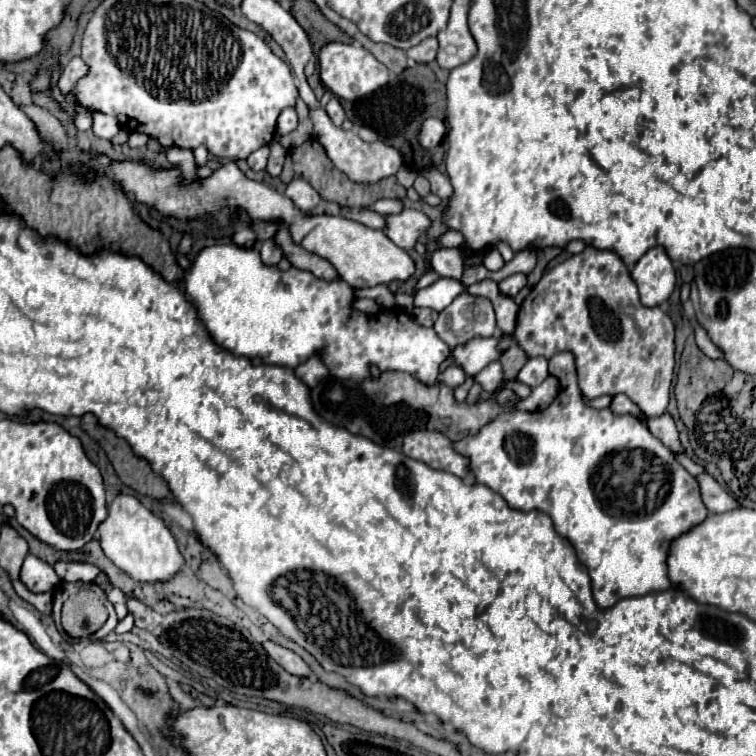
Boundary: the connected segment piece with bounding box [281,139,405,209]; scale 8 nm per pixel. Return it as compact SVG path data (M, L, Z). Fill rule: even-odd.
M309 139L305 141L303 145L299 147L293 147L289 153L287 153L287 159L285 159L285 165L283 165L283 173L281 173L281 179L285 183L289 183L293 177L303 177L307 183L311 183L311 187L325 199L325 201L331 201L331 203L337 203L339 207L349 207L349 209L361 209L361 207L369 207L371 203L383 199L383 197L389 197L389 199L405 199L405 193L401 193L401 185L397 181L397 177L387 177L387 179L381 179L379 183L373 183L373 185L361 185L361 183L353 183L345 177L345 173L337 171L331 163L331 159L327 157L325 149L315 141L315 139Z

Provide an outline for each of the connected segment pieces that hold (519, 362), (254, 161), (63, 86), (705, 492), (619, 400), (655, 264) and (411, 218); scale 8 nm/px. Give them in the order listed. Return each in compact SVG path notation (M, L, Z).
M511 345L511 349L507 349L501 357L499 357L501 365L503 365L503 385L513 381L519 373L519 369L525 365L527 355L523 353L523 349L519 349L517 345Z
M261 147L261 149L257 149L255 153L251 153L247 157L247 163L253 171L261 171L267 165L267 157L269 157L269 147Z
M73 57L67 67L63 69L63 75L59 79L59 89L61 93L71 93L73 91L73 85L79 77L87 75L87 65L81 61L81 57Z
M701 473L695 477L695 481L699 483L703 505L707 507L709 513L725 513L737 507L737 501L731 497L731 493L721 489L721 485L711 475Z
M615 395L609 409L615 413L615 415L633 415L633 417L641 417L641 409L627 397L627 395Z
M663 247L649 249L631 271L631 277L635 279L641 301L647 307L661 305L669 299L673 287L675 287L675 269L665 253Z
M403 209L403 213L391 215L385 219L387 219L385 233L391 237L391 241L395 241L395 245L399 245L407 251L413 249L417 239L423 233L427 233L431 227L429 217L417 209Z

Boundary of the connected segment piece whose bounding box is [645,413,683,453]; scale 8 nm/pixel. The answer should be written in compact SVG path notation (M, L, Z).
M663 413L659 417L645 417L647 421L647 429L663 441L663 445L667 445L671 451L677 451L681 453L683 447L679 443L679 433L675 429L675 423L673 423L673 417L669 413Z

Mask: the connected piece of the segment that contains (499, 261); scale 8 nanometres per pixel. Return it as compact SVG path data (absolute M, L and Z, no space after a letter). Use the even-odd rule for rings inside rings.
M489 249L489 251L485 253L485 257L483 257L483 265L485 265L489 271L499 271L499 269L505 265L505 261L503 261L503 257L501 257L501 253L499 253L497 249Z

